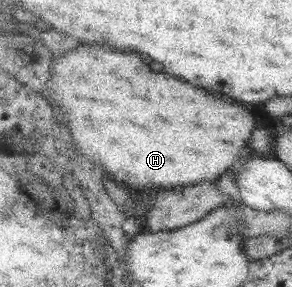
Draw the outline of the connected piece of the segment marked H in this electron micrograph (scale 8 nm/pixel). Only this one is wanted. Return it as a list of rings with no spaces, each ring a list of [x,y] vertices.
[[[80,43],[79,46],[71,50],[67,50],[63,56],[52,56],[51,60],[51,78],[47,80],[47,89],[50,96],[49,102],[58,104],[62,112],[66,114],[67,120],[64,126],[69,130],[73,140],[79,148],[77,153],[81,153],[91,161],[95,161],[99,166],[105,169],[107,176],[112,178],[121,186],[131,186],[135,190],[145,189],[154,186],[161,187],[175,187],[175,186],[189,186],[191,184],[199,184],[203,180],[217,180],[227,173],[233,164],[237,162],[237,158],[241,156],[242,151],[248,152],[249,138],[253,136],[253,128],[257,126],[257,116],[246,108],[238,104],[237,100],[229,97],[213,96],[213,93],[207,93],[203,87],[191,86],[187,81],[183,82],[179,77],[169,75],[165,72],[153,72],[148,65],[148,59],[145,60],[141,54],[137,52],[121,52],[109,46],[91,46],[89,44]]]

